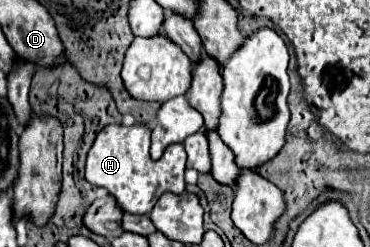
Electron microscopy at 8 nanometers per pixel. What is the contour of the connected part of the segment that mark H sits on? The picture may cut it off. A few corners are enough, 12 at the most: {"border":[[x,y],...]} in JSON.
{"border":[[144,125],[104,127],[86,179],[124,213],[184,193],[186,151],[150,157]]}

